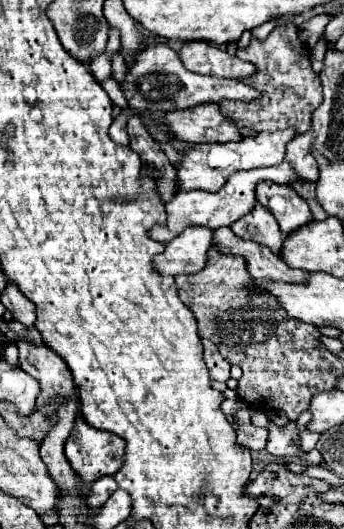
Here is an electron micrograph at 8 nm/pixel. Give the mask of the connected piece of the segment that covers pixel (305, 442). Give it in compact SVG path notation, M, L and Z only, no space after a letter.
M309 410L304 411L304 413L302 414L304 415L304 419L298 419L298 421L296 421L296 425L298 425L298 429L299 429L301 448L304 451L309 452L315 448L316 443L318 442L319 439L319 434L311 433L310 431L308 431L308 429L306 429L311 419L310 411Z

